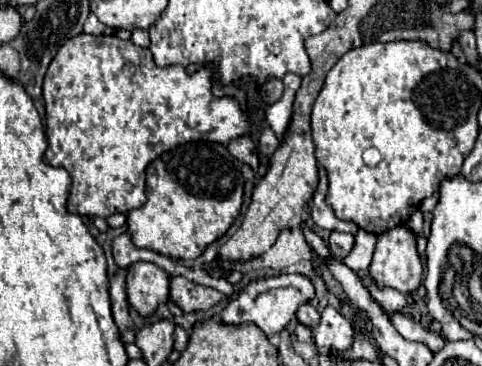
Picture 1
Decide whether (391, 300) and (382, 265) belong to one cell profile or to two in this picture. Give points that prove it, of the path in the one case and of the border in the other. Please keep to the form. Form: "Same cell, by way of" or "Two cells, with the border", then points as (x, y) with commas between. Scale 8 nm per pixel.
Two cells, with the border (366, 273), (368, 277), (372, 278), (373, 282), (376, 282), (377, 286), (391, 287), (406, 296)

